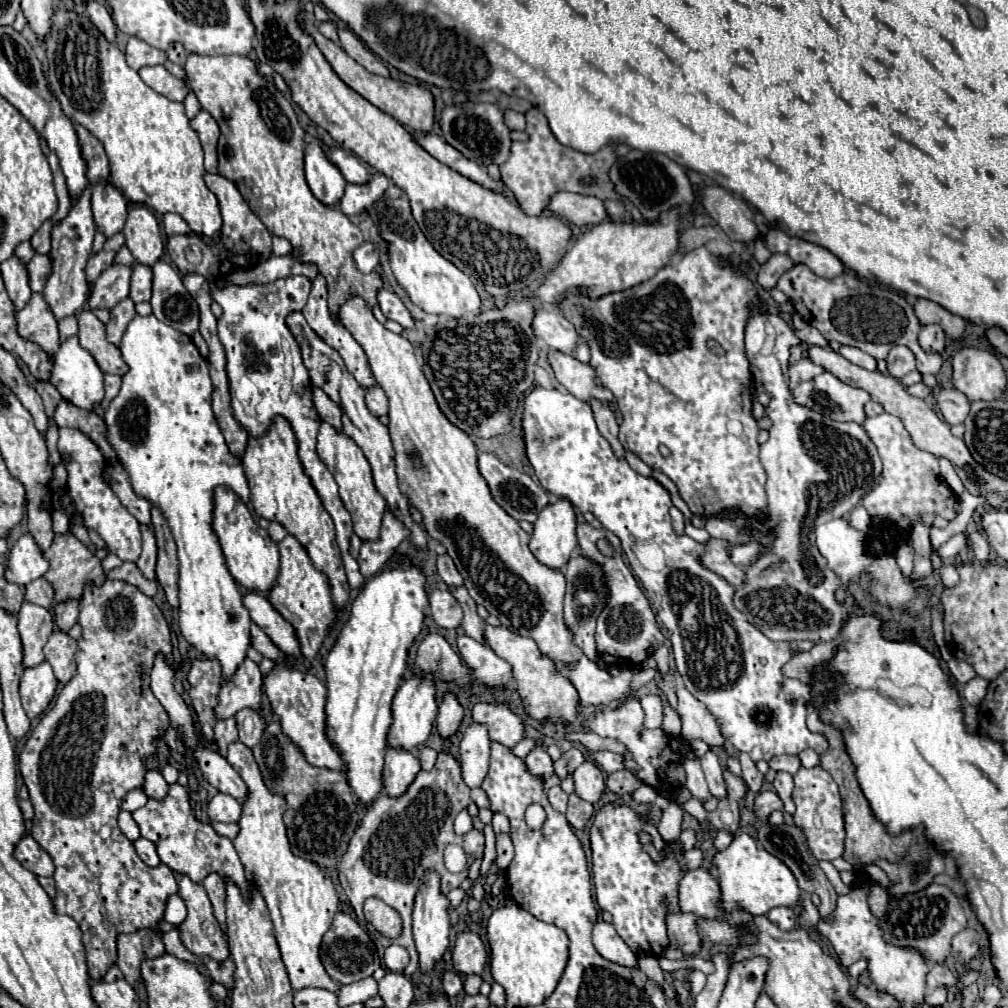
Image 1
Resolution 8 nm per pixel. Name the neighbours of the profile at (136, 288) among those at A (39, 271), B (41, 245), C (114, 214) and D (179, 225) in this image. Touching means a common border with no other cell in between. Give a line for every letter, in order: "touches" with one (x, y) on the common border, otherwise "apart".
A: apart
B: apart
C: apart
D: apart

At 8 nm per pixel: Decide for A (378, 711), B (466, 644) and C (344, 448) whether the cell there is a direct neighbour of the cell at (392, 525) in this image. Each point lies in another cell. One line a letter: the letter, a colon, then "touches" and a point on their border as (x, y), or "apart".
A: touches (376, 574)
B: apart
C: touches (380, 529)

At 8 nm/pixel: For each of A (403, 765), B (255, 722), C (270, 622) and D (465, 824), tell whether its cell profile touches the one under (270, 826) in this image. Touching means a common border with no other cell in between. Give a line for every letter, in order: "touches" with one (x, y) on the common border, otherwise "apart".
A: apart
B: touches (244, 745)
C: apart
D: apart

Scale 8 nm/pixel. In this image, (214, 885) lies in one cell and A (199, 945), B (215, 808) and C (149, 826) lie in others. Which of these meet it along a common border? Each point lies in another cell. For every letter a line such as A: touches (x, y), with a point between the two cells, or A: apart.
A: touches (212, 908)
B: apart
C: touches (217, 875)

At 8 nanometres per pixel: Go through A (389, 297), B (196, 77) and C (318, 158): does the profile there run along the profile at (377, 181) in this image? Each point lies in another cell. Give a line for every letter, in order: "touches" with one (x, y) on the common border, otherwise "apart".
A: apart
B: touches (343, 212)
C: touches (342, 195)

